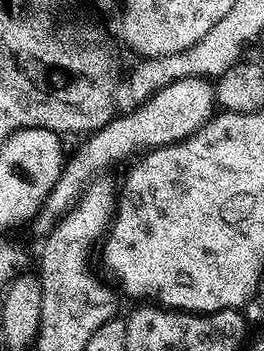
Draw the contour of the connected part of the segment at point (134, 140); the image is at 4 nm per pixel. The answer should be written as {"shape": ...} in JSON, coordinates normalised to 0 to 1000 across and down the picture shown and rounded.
{"shape":[[[727,214],[705,225],[667,225],[633,239],[629,248],[606,248],[598,259],[580,265],[580,274],[564,285],[534,293],[511,313],[447,325],[417,350],[390,356],[333,390],[311,393],[322,399],[295,413],[292,433],[280,442],[273,433],[250,450],[246,479],[231,487],[223,516],[208,516],[208,538],[193,538],[178,573],[148,595],[136,624],[121,627],[117,650],[125,647],[129,664],[144,675],[189,670],[201,661],[201,644],[292,578],[322,536],[390,490],[402,490],[390,484],[420,464],[443,464],[455,453],[481,450],[485,442],[504,439],[511,430],[534,430],[519,436],[549,436],[568,425],[591,425],[598,419],[644,419],[652,407],[674,407],[716,385],[735,385],[814,325],[811,251],[811,239],[777,219]]]}

